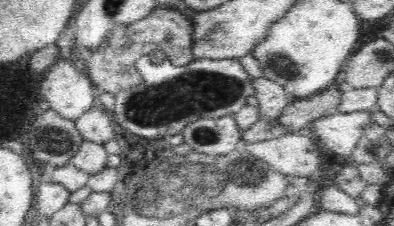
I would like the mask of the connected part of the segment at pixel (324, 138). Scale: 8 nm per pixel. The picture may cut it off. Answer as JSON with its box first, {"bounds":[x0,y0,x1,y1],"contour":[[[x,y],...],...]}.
{"bounds":[300,112,373,160],"contour":[[[337,112],[335,115],[320,117],[312,121],[300,133],[308,134],[322,147],[351,160],[353,149],[357,147],[364,127],[373,122],[371,112]]]}

